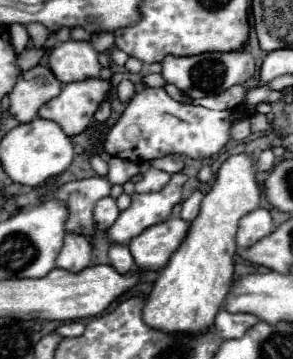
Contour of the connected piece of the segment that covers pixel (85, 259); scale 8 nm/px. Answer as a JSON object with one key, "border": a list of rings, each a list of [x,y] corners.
{"border":[[[66,233],[64,247],[56,257],[56,267],[78,273],[90,265],[90,239],[76,233]]]}

